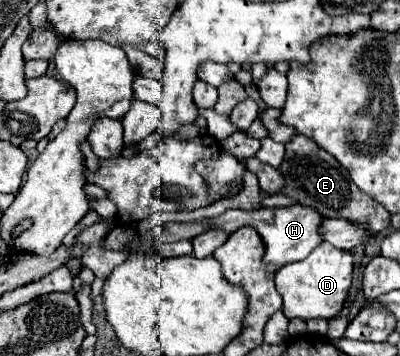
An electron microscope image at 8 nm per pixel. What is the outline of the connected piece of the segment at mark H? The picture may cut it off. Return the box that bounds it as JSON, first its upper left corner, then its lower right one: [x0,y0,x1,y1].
[206,204,322,266]

